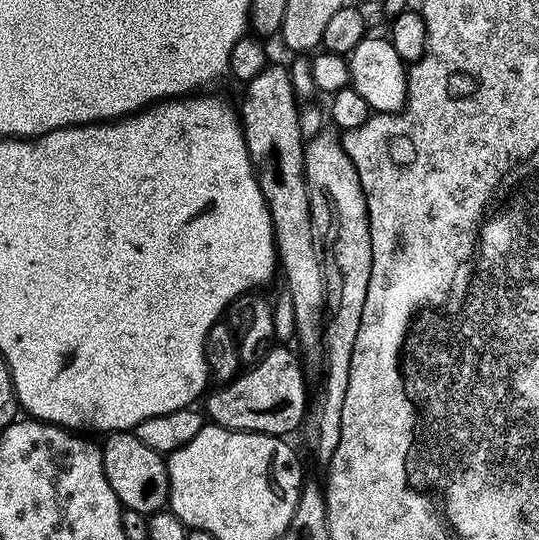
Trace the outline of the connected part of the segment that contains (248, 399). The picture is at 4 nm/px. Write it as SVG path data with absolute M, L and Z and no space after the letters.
M286 345L271 346L263 359L247 366L230 383L214 389L218 391L212 392L213 390L211 390L205 396L205 399L207 399L206 407L204 406L209 422L220 427L227 427L233 431L255 431L261 435L276 435L279 437L289 436L289 431L296 430L301 425L302 418L305 415L307 418L308 415L308 407L306 411L306 375L302 372L301 361L289 351L290 349Z

